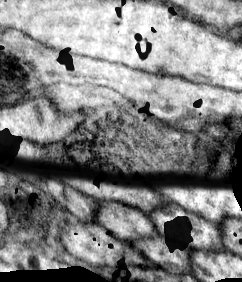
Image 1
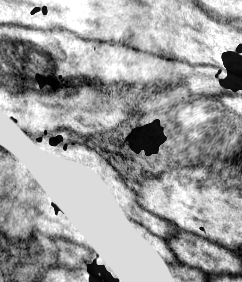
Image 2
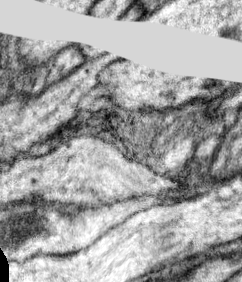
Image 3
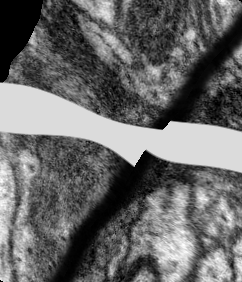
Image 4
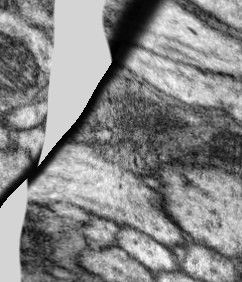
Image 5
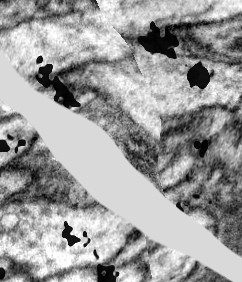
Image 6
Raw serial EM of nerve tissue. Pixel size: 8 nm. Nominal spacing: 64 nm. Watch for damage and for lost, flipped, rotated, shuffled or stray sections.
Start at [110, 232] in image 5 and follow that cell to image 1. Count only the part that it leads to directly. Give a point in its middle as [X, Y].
[82, 209]

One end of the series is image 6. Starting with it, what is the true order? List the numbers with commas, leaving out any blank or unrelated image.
6, 3, 2, 1, 5, 4

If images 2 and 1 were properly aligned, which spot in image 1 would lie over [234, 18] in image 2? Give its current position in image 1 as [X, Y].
[204, 13]

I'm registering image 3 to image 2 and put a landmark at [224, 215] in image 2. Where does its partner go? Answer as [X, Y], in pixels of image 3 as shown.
[215, 9]

